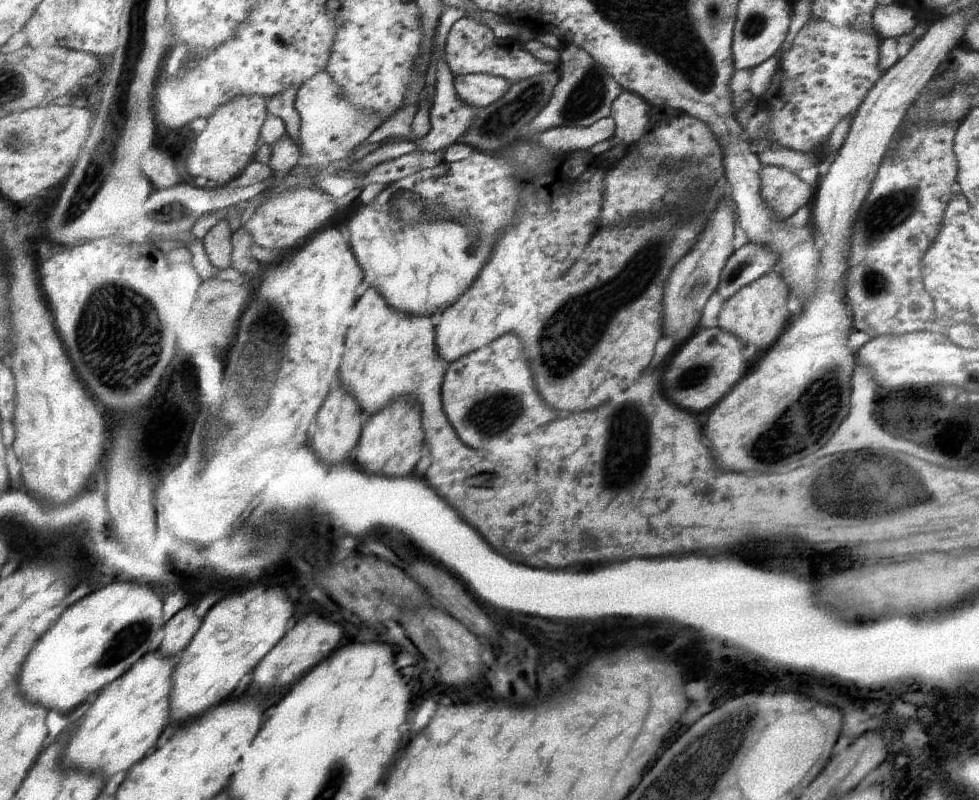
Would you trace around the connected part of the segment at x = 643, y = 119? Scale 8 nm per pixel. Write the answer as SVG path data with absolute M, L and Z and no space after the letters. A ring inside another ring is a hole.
M622 91L613 102L611 116L615 122L615 137L631 147L649 128L650 104L643 97Z

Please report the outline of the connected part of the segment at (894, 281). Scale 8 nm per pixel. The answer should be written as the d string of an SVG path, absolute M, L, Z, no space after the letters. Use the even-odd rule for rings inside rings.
M918 117L909 122L905 129L900 133L897 132L893 144L893 148L885 155L885 159L881 162L877 176L872 183L868 196L862 203L861 209L858 210L856 220L850 237L850 250L849 254L849 274L845 280L846 296L849 302L851 316L853 318L854 330L862 330L871 337L880 335L890 335L911 332L926 332L932 331L937 328L935 320L935 306L933 298L926 290L922 273L921 273L921 260L927 254L929 246L935 241L940 229L942 228L943 217L945 216L946 207L949 205L950 199L955 194L957 188L957 160L953 151L953 140L957 133L957 128L961 125L962 120L946 121L946 122L930 122L926 117Z

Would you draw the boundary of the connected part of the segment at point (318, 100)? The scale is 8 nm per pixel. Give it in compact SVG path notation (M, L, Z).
M320 71L308 81L303 82L298 89L295 98L295 109L299 114L301 125L299 126L299 135L297 136L297 146L299 148L299 157L297 162L298 169L305 169L308 173L330 169L333 162L348 159L350 150L357 147L382 125L377 115L371 113L362 113L351 106L348 101L343 99L339 86L333 82L331 76L326 71Z

